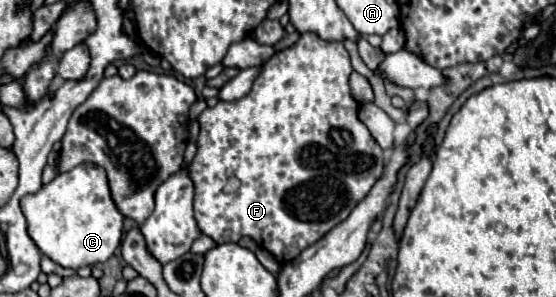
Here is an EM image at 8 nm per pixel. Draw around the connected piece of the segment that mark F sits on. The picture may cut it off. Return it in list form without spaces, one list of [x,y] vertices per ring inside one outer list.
[[[302,33],[296,45],[292,45],[284,51],[278,51],[262,65],[262,71],[256,77],[256,81],[246,97],[242,97],[238,101],[230,101],[230,103],[218,101],[214,107],[206,107],[200,113],[200,117],[198,117],[200,135],[196,141],[198,151],[194,155],[194,161],[190,163],[188,171],[190,171],[190,179],[194,181],[194,219],[204,235],[212,237],[220,245],[236,243],[240,237],[248,235],[260,247],[270,251],[280,265],[284,265],[286,261],[292,261],[294,257],[298,257],[306,247],[320,241],[330,229],[334,229],[338,223],[342,223],[350,215],[350,211],[368,195],[368,191],[378,181],[378,177],[384,169],[384,151],[374,141],[368,127],[358,119],[360,103],[350,95],[350,85],[348,85],[350,73],[352,73],[350,57],[342,43],[328,43],[328,41],[322,41],[314,33]]]

